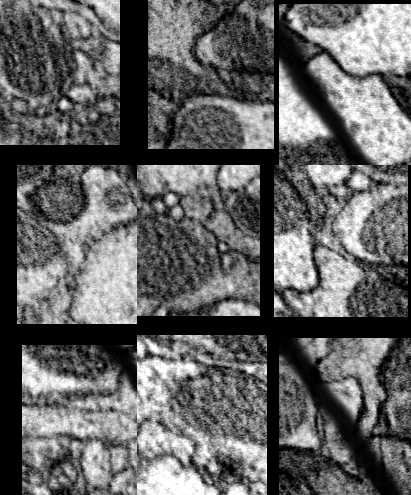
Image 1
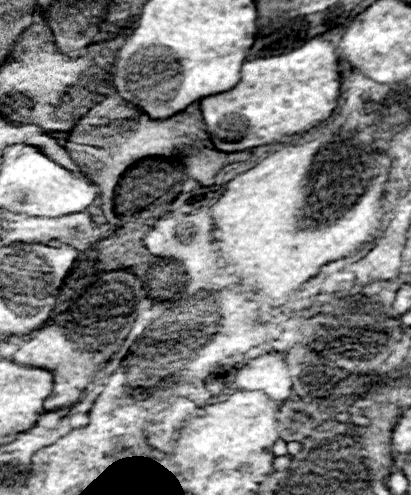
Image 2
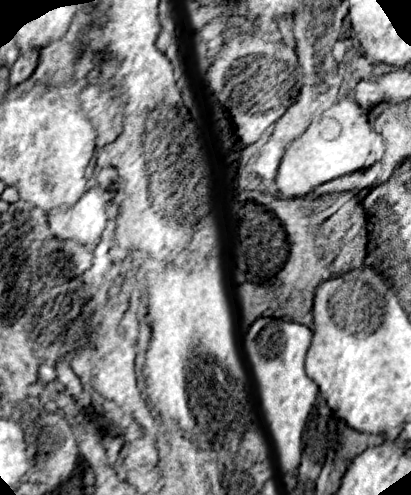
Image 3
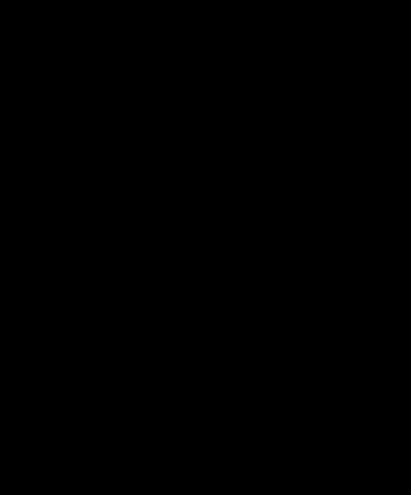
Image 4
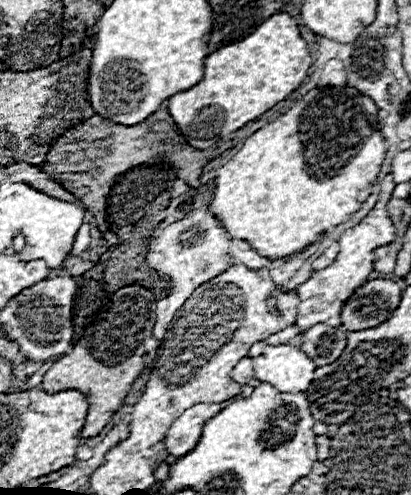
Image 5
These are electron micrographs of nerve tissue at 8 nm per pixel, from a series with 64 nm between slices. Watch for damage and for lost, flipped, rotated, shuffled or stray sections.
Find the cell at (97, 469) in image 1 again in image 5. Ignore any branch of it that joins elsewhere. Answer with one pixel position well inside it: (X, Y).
(405, 166)

